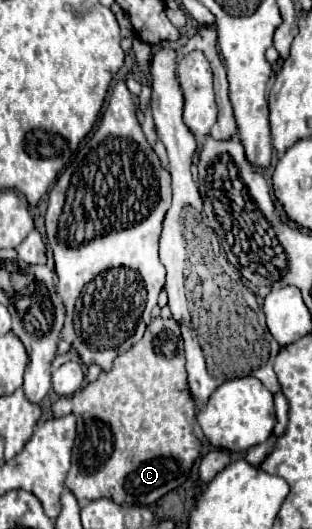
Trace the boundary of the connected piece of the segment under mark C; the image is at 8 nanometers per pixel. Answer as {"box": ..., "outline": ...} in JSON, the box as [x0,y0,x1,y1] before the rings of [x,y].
{"box":[65,317,201,507],"outline":[[[157,317],[151,321],[151,325],[147,327],[143,339],[139,343],[135,343],[135,347],[131,347],[127,353],[119,355],[115,361],[113,361],[113,369],[107,371],[107,373],[101,373],[97,377],[97,381],[89,383],[87,387],[83,387],[81,391],[77,391],[73,395],[73,415],[77,417],[77,439],[75,439],[75,447],[73,447],[73,459],[71,459],[71,469],[69,469],[69,475],[65,479],[65,485],[75,491],[75,497],[79,501],[93,501],[93,499],[101,499],[101,497],[107,497],[107,499],[113,499],[115,503],[131,503],[131,505],[137,505],[137,507],[145,507],[145,505],[153,505],[159,497],[163,497],[165,493],[177,489],[179,485],[183,485],[191,473],[191,467],[195,463],[195,459],[199,457],[201,453],[201,441],[195,437],[193,433],[193,425],[195,425],[195,397],[191,395],[189,391],[189,385],[187,385],[187,369],[185,369],[185,351],[183,351],[183,337],[181,337],[181,329],[179,329],[179,323],[169,317],[169,319],[163,319],[163,317]]]}

